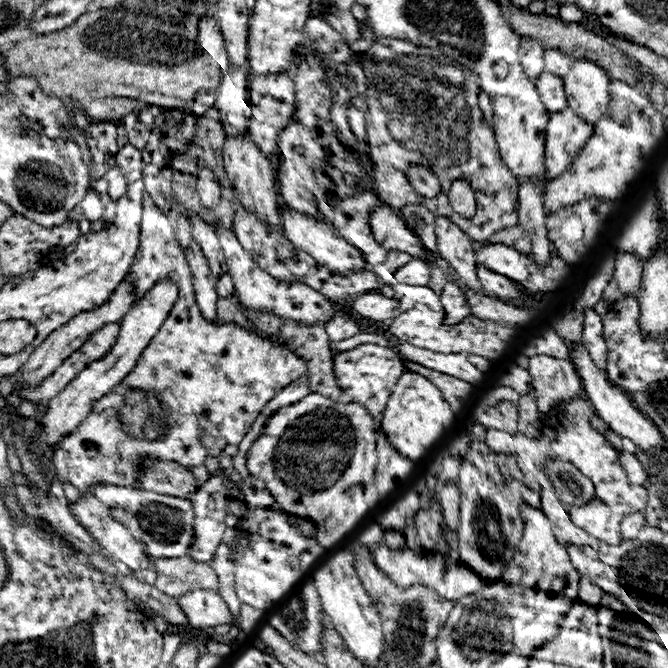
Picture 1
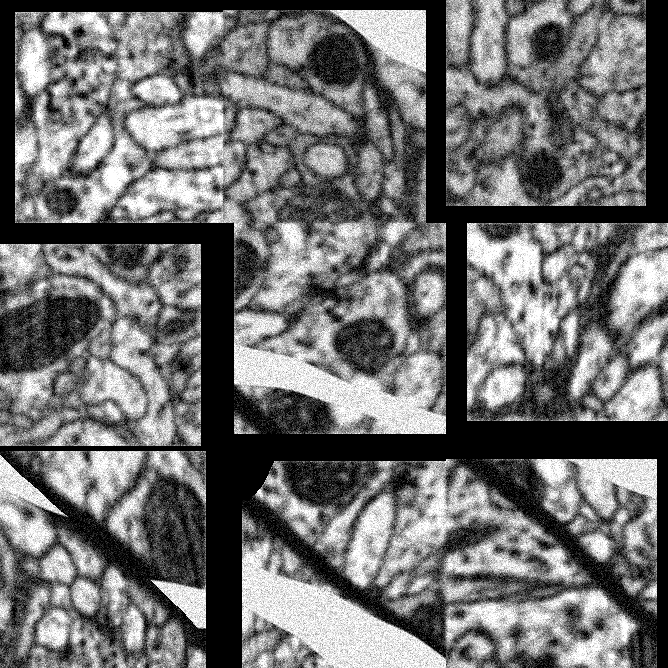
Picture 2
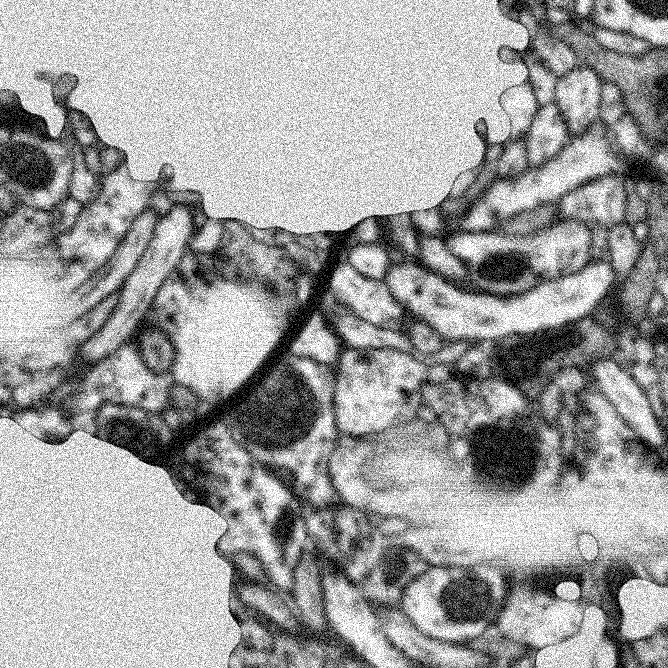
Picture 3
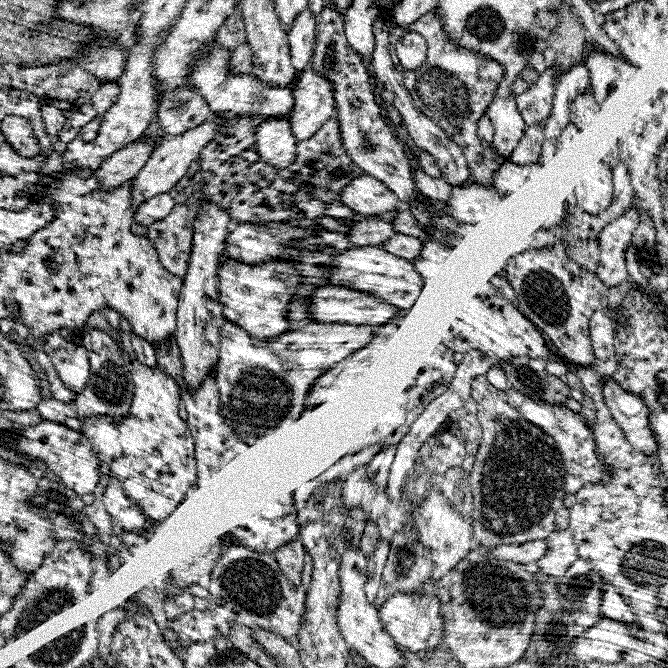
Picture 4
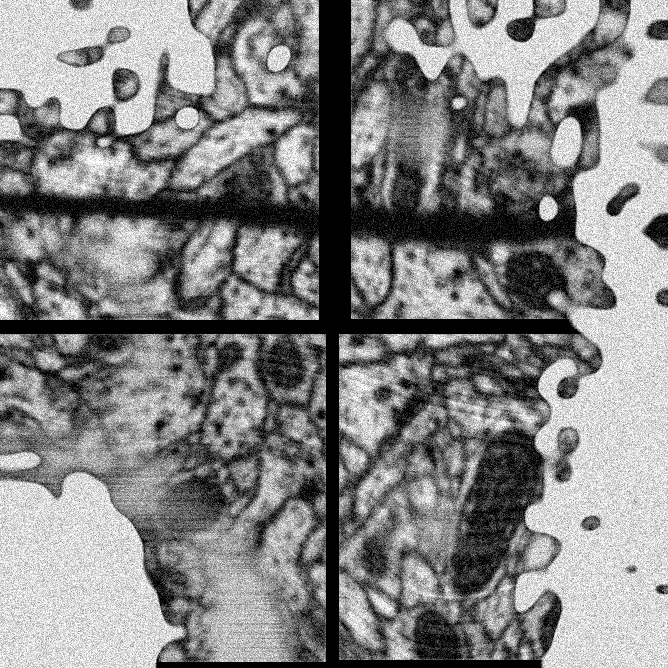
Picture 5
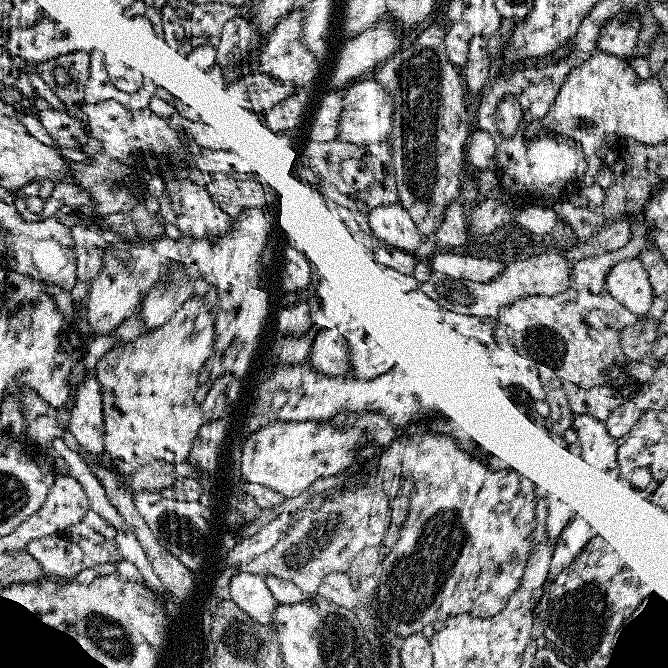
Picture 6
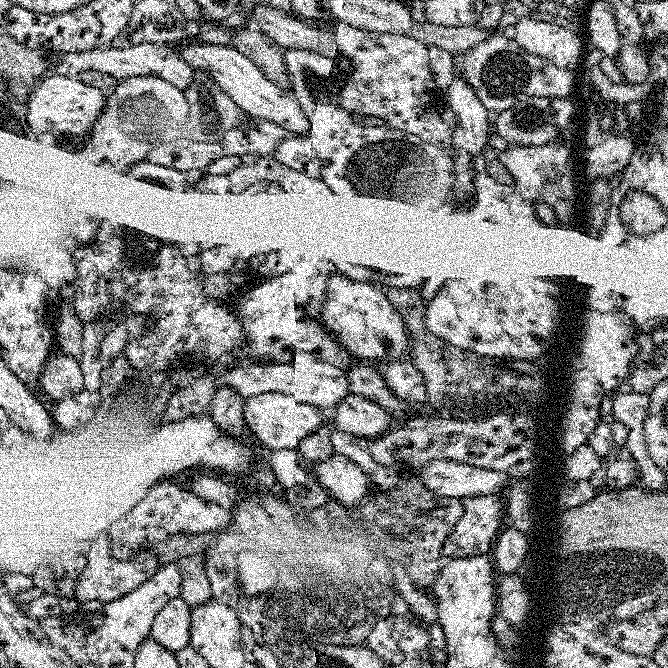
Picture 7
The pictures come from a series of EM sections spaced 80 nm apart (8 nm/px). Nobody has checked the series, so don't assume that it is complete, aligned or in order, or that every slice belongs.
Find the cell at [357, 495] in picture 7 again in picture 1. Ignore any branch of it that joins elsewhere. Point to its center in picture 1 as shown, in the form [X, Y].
[392, 233]

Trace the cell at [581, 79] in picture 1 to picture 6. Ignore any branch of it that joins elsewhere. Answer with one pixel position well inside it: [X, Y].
[629, 283]

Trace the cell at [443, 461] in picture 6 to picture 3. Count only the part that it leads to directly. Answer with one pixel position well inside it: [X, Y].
[506, 451]

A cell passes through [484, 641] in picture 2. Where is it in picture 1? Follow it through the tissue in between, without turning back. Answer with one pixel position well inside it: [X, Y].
[25, 247]

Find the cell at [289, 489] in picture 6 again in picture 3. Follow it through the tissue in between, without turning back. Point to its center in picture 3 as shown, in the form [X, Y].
[379, 388]

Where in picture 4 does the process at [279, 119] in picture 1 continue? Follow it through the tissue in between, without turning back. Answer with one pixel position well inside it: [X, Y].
[234, 93]

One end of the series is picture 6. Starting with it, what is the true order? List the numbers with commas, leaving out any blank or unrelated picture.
6, 5, 4, 2, 3, 7, 1

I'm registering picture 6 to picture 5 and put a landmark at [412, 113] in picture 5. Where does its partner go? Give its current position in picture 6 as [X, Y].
[422, 108]

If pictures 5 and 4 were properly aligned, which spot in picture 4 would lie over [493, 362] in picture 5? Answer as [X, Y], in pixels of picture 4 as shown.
[534, 371]

